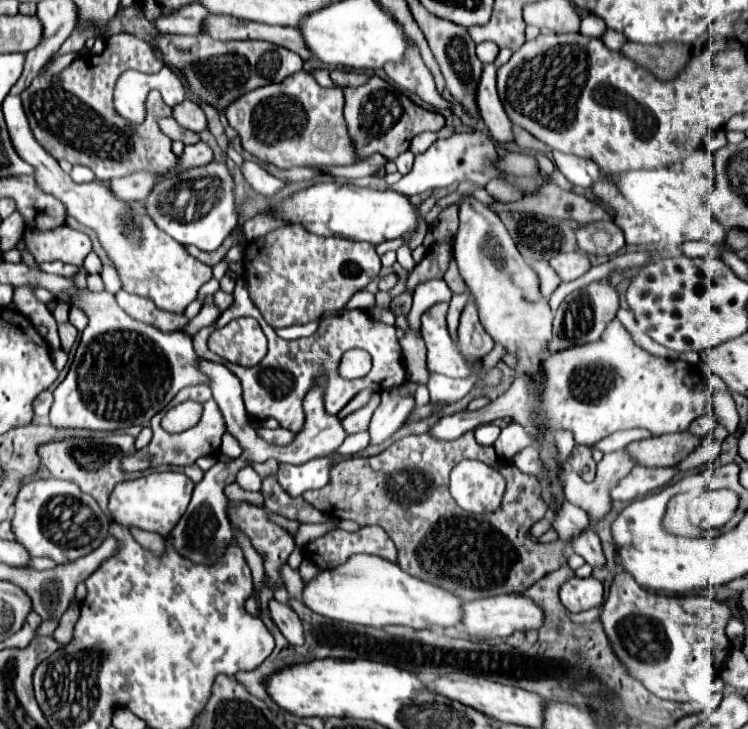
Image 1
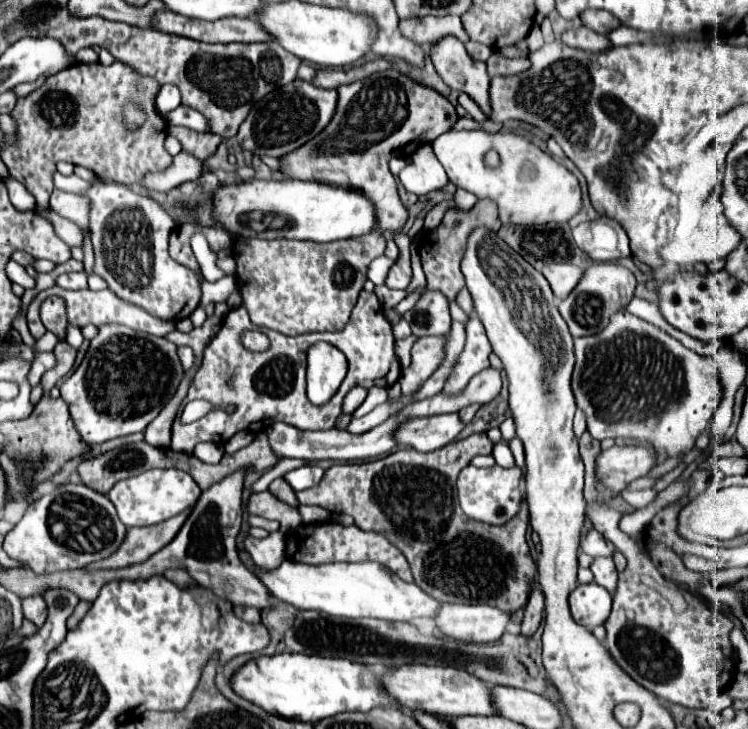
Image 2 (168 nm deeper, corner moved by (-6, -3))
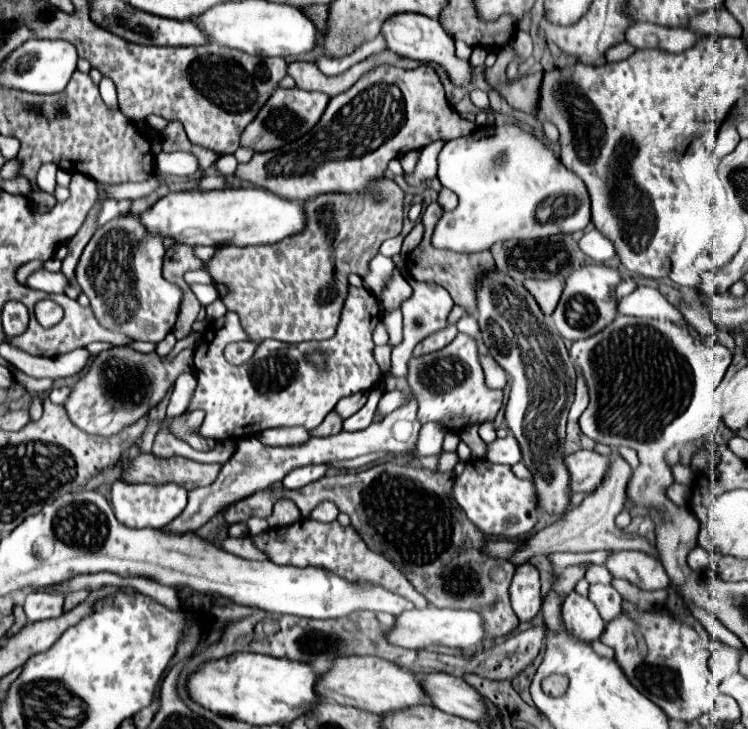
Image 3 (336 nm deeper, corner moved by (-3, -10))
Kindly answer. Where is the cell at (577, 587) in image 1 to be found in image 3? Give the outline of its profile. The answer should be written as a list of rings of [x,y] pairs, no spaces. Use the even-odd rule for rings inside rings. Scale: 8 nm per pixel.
[[[571,592],[563,600],[561,620],[569,634],[587,644],[597,640],[605,630],[605,622],[601,620],[601,616],[597,616],[597,608],[593,608],[589,598],[579,596],[577,592]]]

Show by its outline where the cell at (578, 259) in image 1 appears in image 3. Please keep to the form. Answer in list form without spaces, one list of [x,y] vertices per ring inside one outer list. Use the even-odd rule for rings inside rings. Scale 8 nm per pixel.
[[[551,278],[551,280],[525,280],[523,286],[535,298],[535,302],[539,304],[539,308],[545,316],[549,316],[553,312],[553,308],[557,306],[557,300],[561,298],[561,288],[563,288],[563,284],[555,278]]]

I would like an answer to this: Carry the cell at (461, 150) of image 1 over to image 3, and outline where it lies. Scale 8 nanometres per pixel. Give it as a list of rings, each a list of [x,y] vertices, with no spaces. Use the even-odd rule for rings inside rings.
[[[515,124],[481,126],[469,136],[449,140],[439,154],[437,176],[457,194],[459,206],[437,222],[431,238],[435,248],[481,252],[495,242],[577,232],[591,222],[591,200],[581,178],[567,170],[547,144]],[[569,194],[577,198],[577,212],[565,200]]]

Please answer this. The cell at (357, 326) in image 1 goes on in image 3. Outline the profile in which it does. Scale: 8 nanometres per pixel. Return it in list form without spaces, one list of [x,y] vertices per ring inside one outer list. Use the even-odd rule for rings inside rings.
[[[349,286],[349,294],[343,304],[343,316],[333,338],[299,344],[263,340],[249,362],[231,366],[223,358],[223,348],[229,342],[245,340],[247,336],[239,324],[239,316],[235,312],[227,312],[209,328],[209,334],[195,348],[193,356],[197,390],[189,410],[205,410],[201,436],[213,440],[239,440],[247,438],[249,428],[255,428],[255,424],[261,424],[261,430],[277,426],[303,426],[307,430],[317,428],[341,398],[361,390],[367,392],[379,382],[381,370],[373,358],[375,344],[371,338],[379,320],[381,310],[377,298],[371,296],[371,292],[367,292],[363,286]],[[313,352],[323,354],[325,370],[319,370],[309,362]]]

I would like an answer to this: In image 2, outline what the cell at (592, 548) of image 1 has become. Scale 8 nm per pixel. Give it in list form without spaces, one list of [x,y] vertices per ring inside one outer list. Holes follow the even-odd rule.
[[[594,557],[590,569],[594,573],[594,581],[598,585],[606,587],[610,593],[614,593],[616,581],[618,581],[618,573],[616,573],[616,567],[614,567],[612,557]]]

